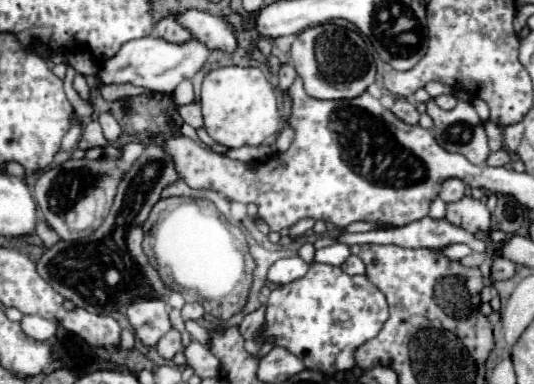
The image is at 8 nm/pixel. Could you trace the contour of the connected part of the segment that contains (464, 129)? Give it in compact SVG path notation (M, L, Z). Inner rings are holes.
M429 101L427 115L433 119L433 137L445 151L461 153L473 165L485 163L491 151L485 127L471 101L459 101L457 107L449 111Z

